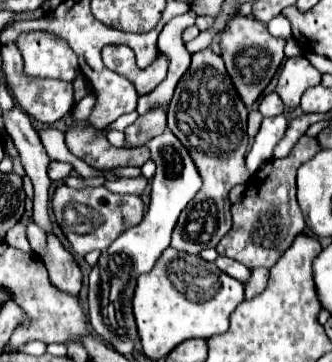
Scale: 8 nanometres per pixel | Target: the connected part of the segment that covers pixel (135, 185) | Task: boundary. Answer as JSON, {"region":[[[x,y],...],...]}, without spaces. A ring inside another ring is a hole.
{"region":[[[118,179],[104,183],[114,193],[140,193],[140,181],[136,179]]]}

